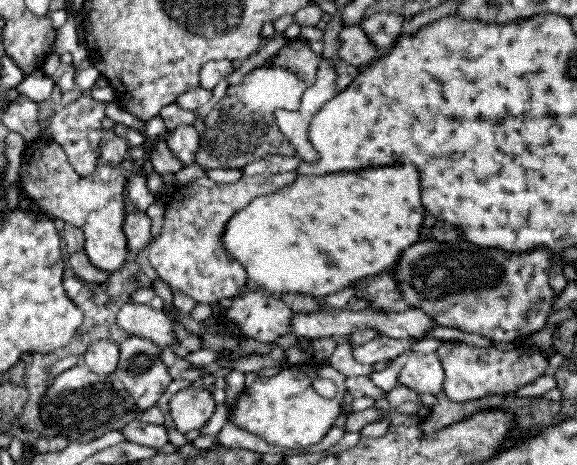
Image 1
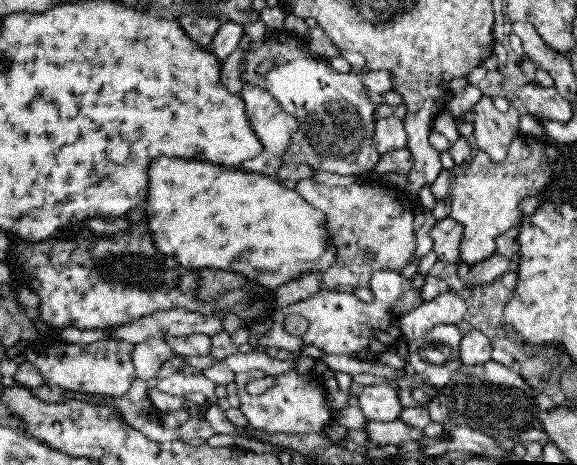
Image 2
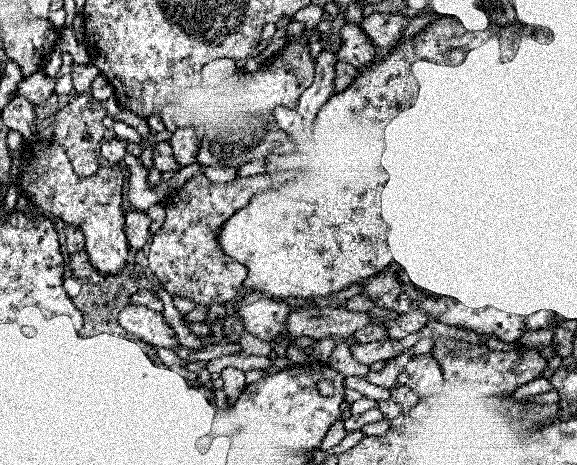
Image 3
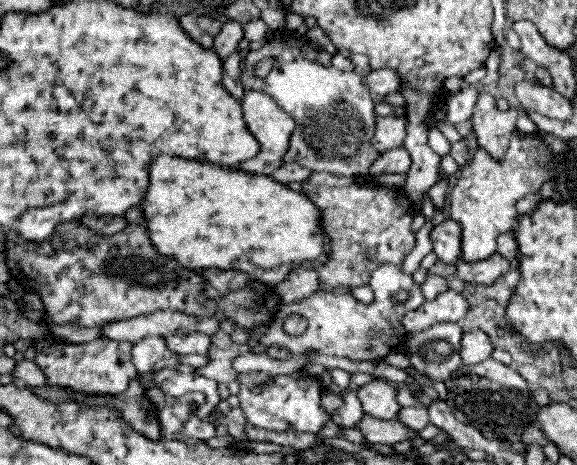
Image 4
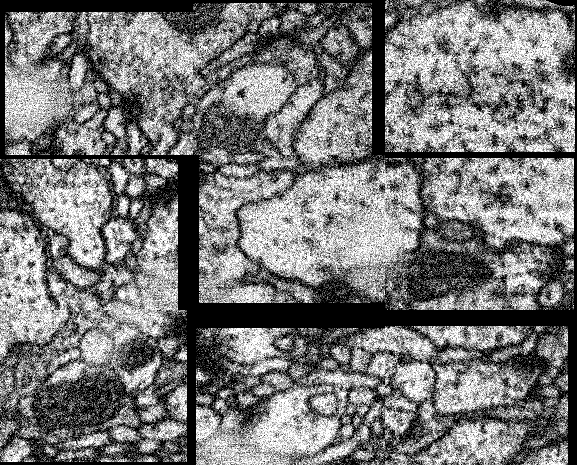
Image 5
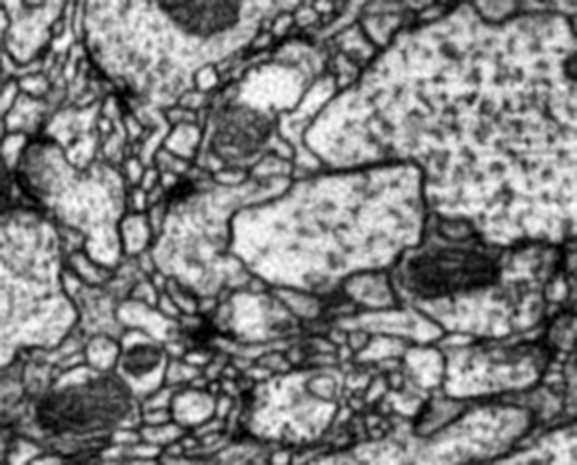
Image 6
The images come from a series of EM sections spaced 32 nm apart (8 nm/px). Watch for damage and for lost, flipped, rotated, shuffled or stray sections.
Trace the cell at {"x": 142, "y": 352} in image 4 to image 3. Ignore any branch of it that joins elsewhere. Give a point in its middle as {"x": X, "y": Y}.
{"x": 422, "y": 373}

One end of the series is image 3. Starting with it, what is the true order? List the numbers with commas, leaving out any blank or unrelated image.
3, 1, 6, 5, 2, 4

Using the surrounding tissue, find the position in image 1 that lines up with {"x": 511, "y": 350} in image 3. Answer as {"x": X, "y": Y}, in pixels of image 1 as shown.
{"x": 511, "y": 350}

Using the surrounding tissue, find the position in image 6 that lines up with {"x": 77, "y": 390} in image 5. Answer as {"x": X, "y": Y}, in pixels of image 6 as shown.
{"x": 83, "y": 393}

